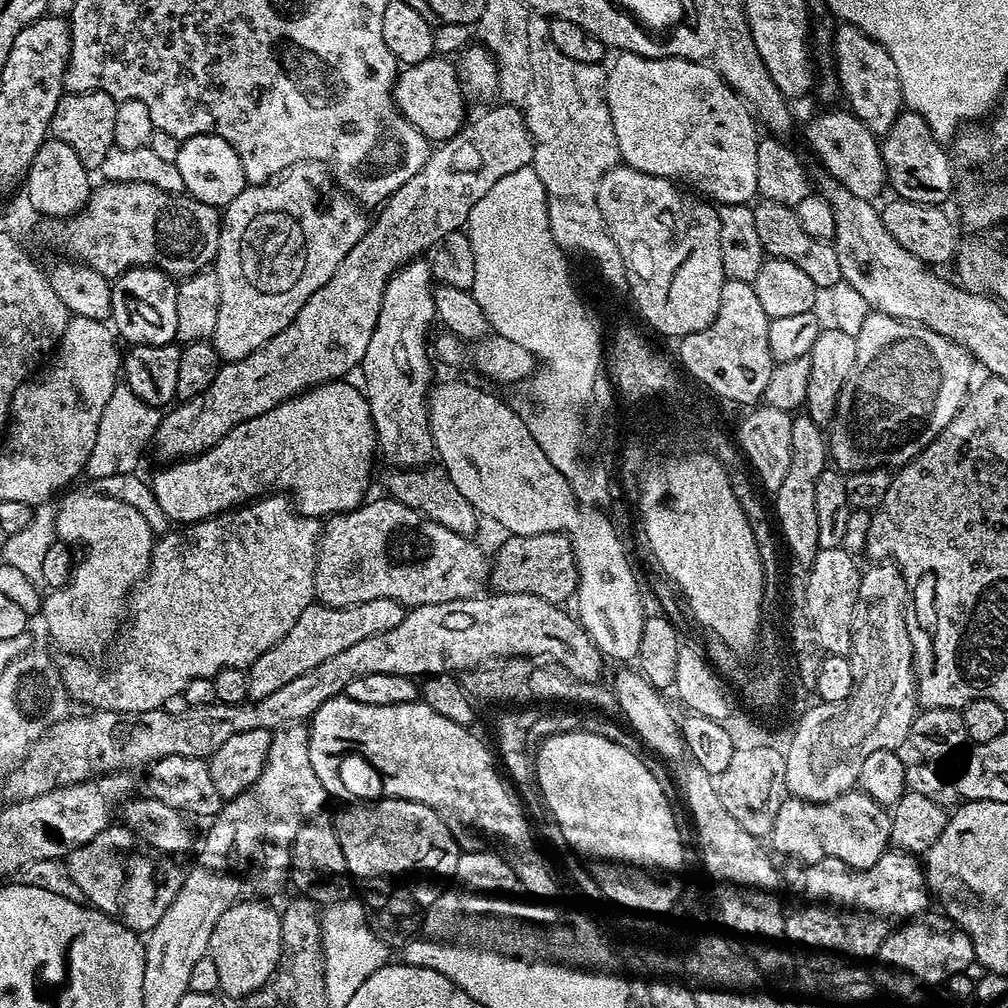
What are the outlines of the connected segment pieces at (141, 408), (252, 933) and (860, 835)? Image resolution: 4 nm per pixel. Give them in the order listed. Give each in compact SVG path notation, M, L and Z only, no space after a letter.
M117 386L114 394L110 394L110 402L102 410L102 418L98 422L98 438L94 438L94 450L90 450L87 475L96 481L115 475L135 473L140 464L140 455L144 447L149 447L150 441L155 437L160 425L161 409L150 406L134 394L126 386Z
M264 898L238 901L226 910L226 914L222 914L222 918L218 918L214 934L210 934L207 955L218 970L219 991L225 997L233 996L233 1001L239 1002L245 996L254 994L276 973L282 926L280 912L272 909L268 902Z
M853 790L834 798L830 802L811 804L809 800L788 798L776 809L776 821L770 833L771 847L784 856L801 856L804 862L823 860L826 856L837 856L849 868L869 868L878 862L883 852L890 848L890 822L892 821L889 809L885 805L874 802L864 792Z

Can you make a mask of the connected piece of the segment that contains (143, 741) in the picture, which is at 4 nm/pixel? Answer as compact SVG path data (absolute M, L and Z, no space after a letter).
M529 592L491 595L477 594L471 600L417 604L405 611L402 622L398 622L394 630L364 638L357 645L342 650L342 654L326 658L322 666L314 666L314 670L298 674L294 682L286 682L286 686L261 700L233 705L218 702L196 708L186 706L182 712L172 714L165 709L147 713L142 721L134 724L140 738L140 763L148 766L166 756L204 760L236 733L264 728L279 730L289 724L311 721L312 715L327 700L345 695L350 682L366 674L427 678L455 674L464 669L479 669L485 663L483 660L500 662L505 658L529 657L559 664L580 680L596 682L601 679L605 657L571 611L563 612L565 609L561 605L531 596Z

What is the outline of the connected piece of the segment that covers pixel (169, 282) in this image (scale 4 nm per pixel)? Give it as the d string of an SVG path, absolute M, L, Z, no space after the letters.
M132 268L129 272L115 277L110 320L117 337L121 341L129 340L127 343L132 346L173 343L178 330L176 289L173 277L160 268Z

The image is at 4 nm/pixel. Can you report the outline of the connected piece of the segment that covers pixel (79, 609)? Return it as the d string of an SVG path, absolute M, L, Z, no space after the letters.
M93 489L82 490L80 492L72 492L73 490L67 491L66 495L61 504L60 508L55 509L56 516L56 534L57 537L62 541L65 540L68 544L85 544L88 547L88 561L85 564L80 564L71 571L70 579L64 584L59 590L49 591L42 600L42 617L44 616L44 624L48 627L48 632L52 635L53 640L62 648L66 648L66 652L70 654L83 654L85 657L92 657L94 653L98 653L108 642L108 638L111 636L112 631L115 630L120 615L125 615L126 612L126 601L129 599L130 593L141 580L144 579L144 575L148 573L149 568L152 566L152 549L154 547L154 533L150 525L147 524L146 518L142 516L133 506L130 506L120 500L116 500L112 497L108 497L105 494L97 492Z

